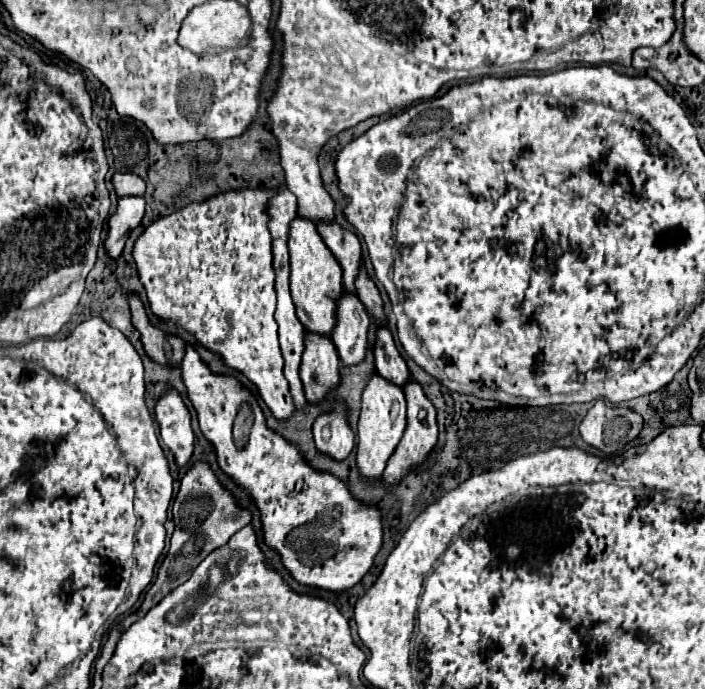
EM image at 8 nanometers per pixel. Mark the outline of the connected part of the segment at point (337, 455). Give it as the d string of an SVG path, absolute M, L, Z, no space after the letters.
M342 404L314 422L314 444L318 452L334 460L348 458L354 448L354 434L346 422L346 408Z

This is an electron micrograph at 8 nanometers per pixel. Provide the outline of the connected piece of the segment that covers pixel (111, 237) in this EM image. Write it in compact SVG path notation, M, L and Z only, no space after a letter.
M124 196L118 200L116 212L108 218L108 236L104 240L104 250L112 260L122 254L128 232L140 224L144 206L146 202L142 196Z

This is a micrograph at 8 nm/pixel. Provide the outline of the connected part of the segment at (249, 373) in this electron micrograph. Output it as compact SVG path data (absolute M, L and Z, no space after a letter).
M242 188L242 190L228 190L228 192L220 192L220 194L214 194L202 202L190 202L188 206L176 210L174 214L170 216L164 216L156 222L152 222L134 242L134 250L132 250L132 256L134 256L134 262L136 262L136 270L138 270L138 276L140 276L140 282L142 286L146 288L146 296L148 296L148 302L150 302L150 310L154 316L158 316L162 322L166 324L174 324L186 332L192 332L196 336L196 340L208 348L210 352L218 354L222 358L222 362L228 366L228 368L234 368L238 372L242 372L260 392L260 398L266 402L266 406L272 410L274 418L284 422L288 420L292 414L294 414L294 402L292 402L292 396L290 396L290 390L288 390L288 380L284 378L282 374L282 366L284 366L284 360L282 360L282 354L280 354L280 346L278 346L278 324L274 320L274 310L276 310L276 292L274 292L274 268L272 268L272 236L270 236L270 230L268 230L268 222L270 222L270 216L266 214L268 210L268 200L276 194L276 190L268 190L268 188Z

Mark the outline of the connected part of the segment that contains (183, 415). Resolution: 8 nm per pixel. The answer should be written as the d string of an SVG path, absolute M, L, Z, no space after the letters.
M170 390L158 400L156 420L160 426L160 438L174 454L176 466L186 466L194 452L194 432L190 428L190 412L178 392Z

